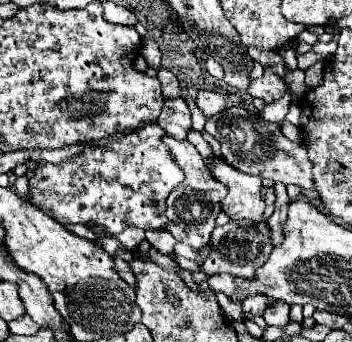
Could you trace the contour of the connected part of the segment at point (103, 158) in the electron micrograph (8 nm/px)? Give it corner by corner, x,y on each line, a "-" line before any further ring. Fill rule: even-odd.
152,123
106,147
86,149
82,155
68,159
62,165
38,165
30,177
32,203
60,223
100,223
106,227
108,235
116,235
128,225
136,225
144,231
162,229
168,225
164,215
166,197
184,179
174,155
170,155
170,149
162,143
164,135
164,129
-
60,191
76,195
54,195

